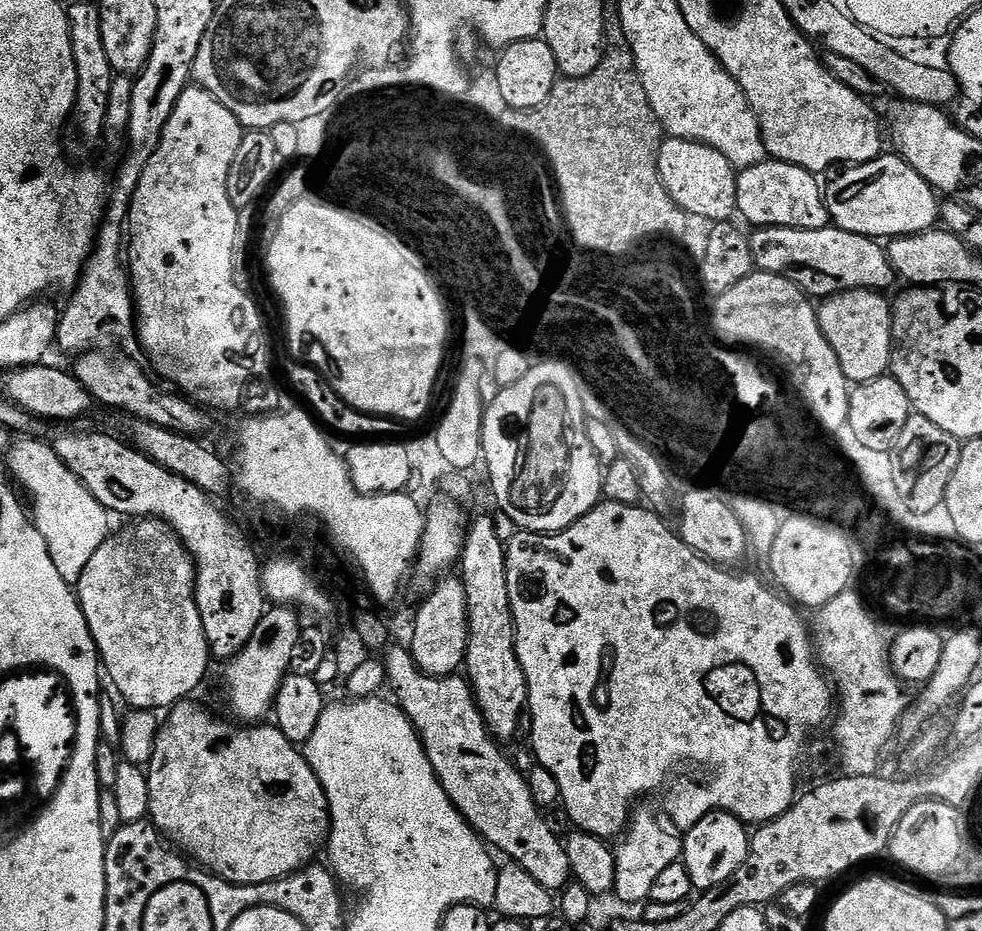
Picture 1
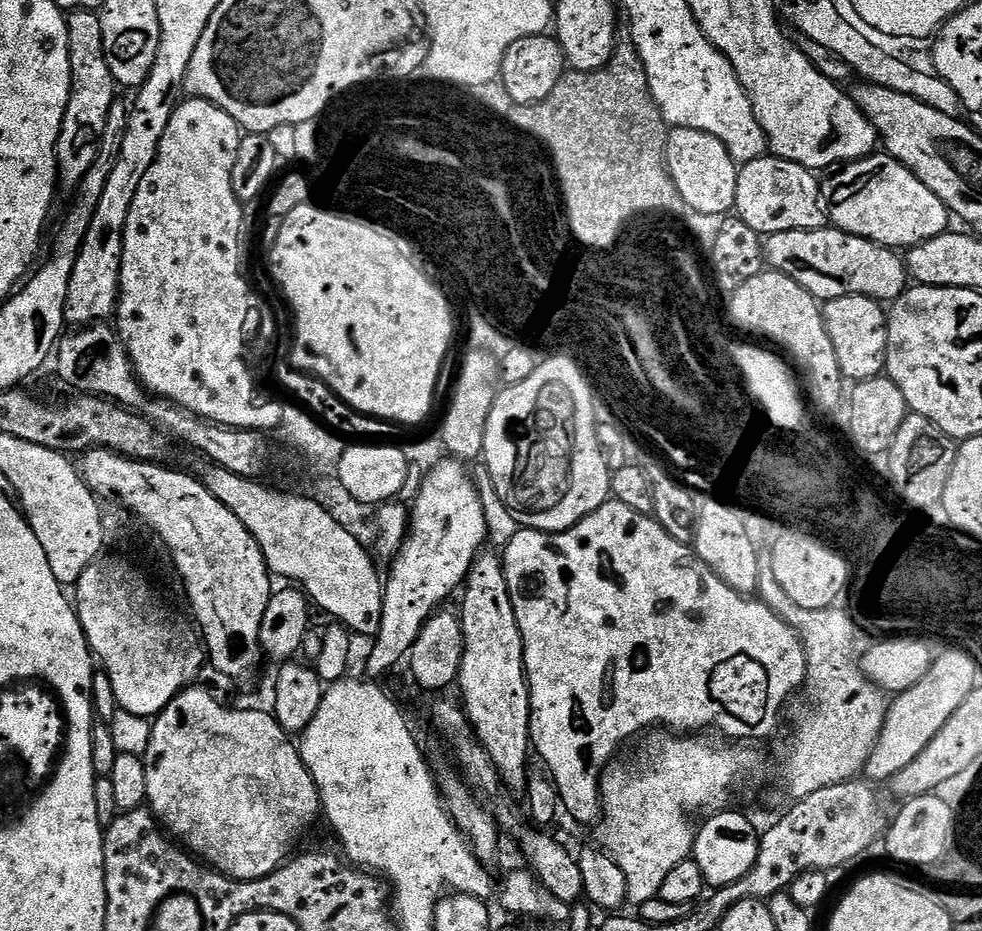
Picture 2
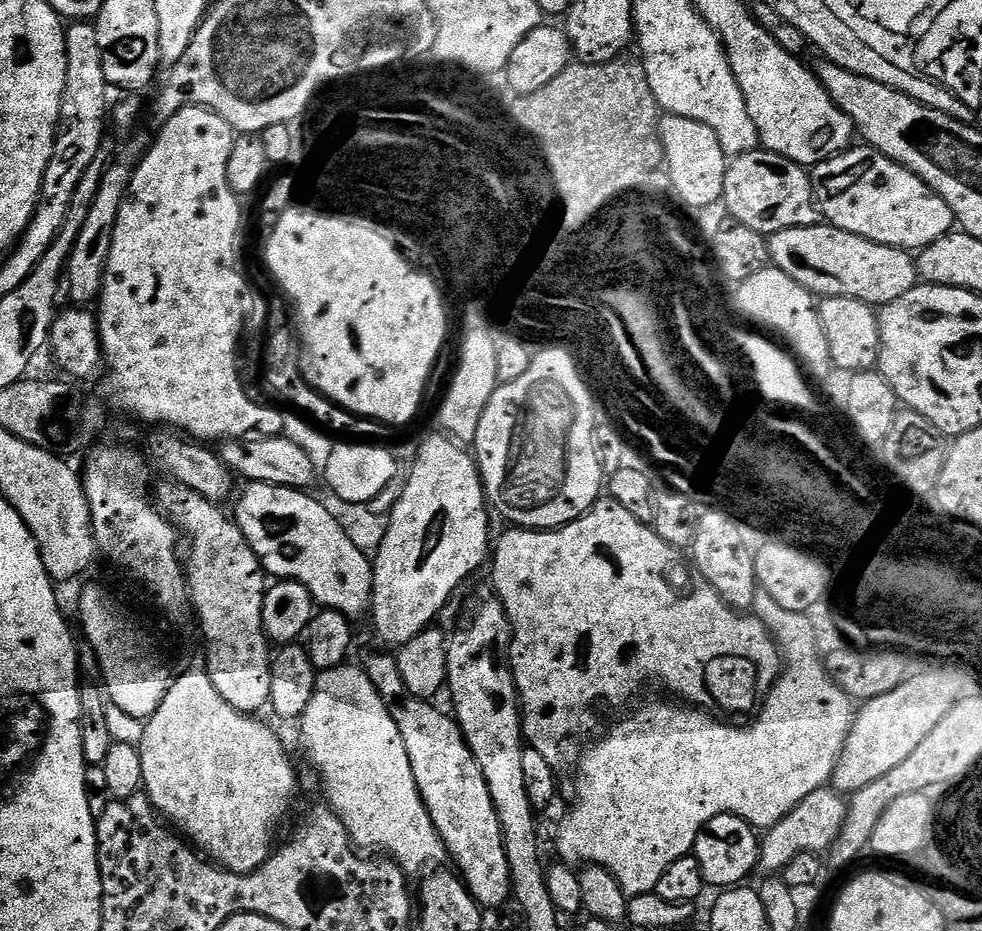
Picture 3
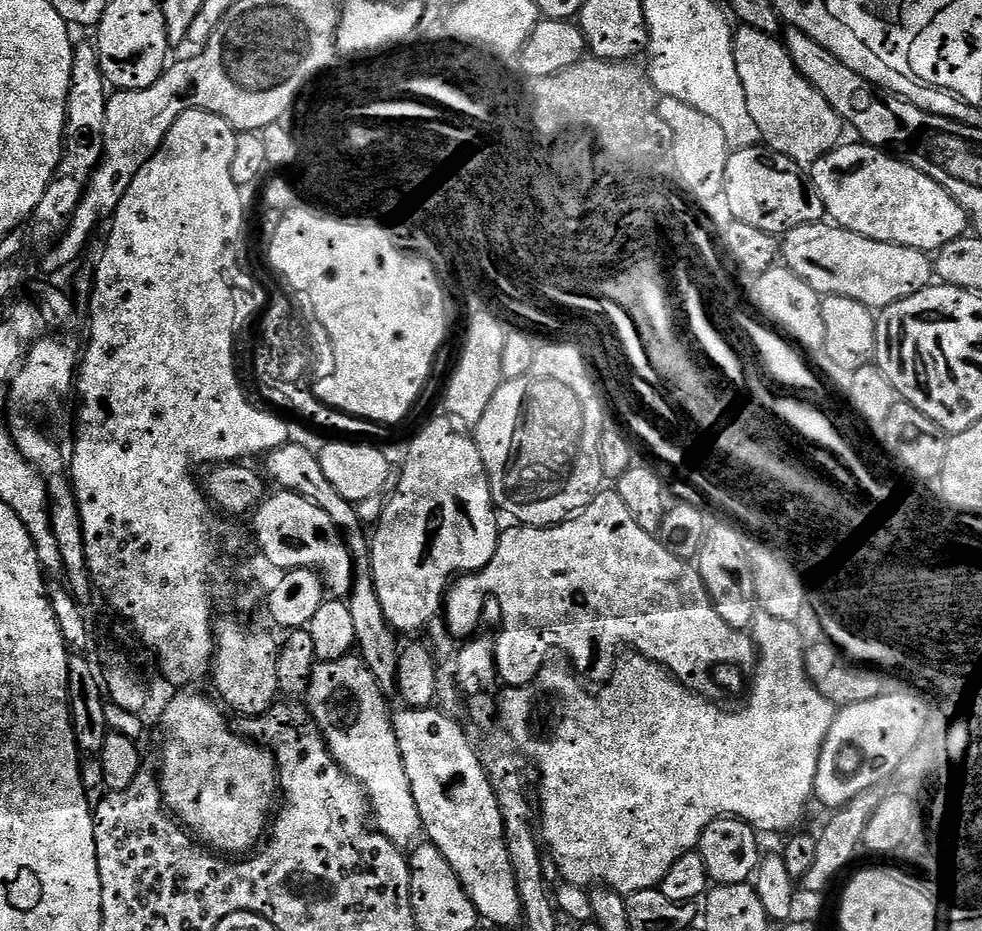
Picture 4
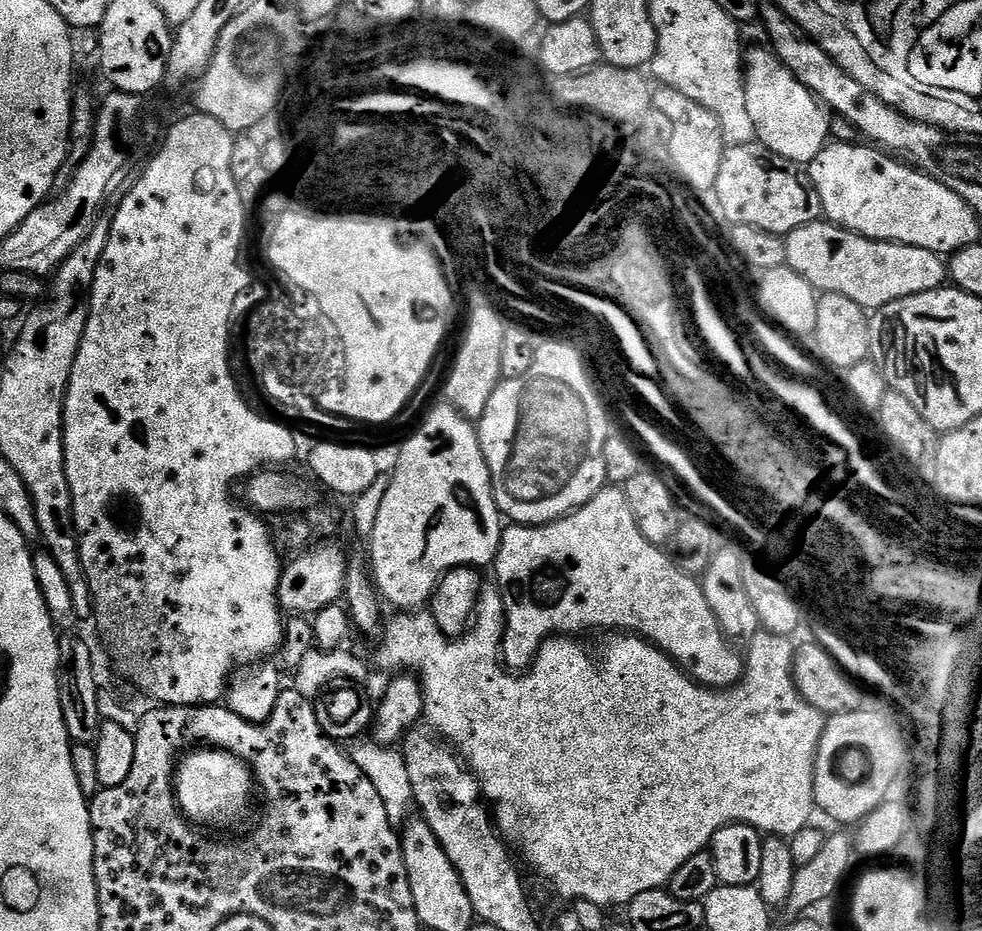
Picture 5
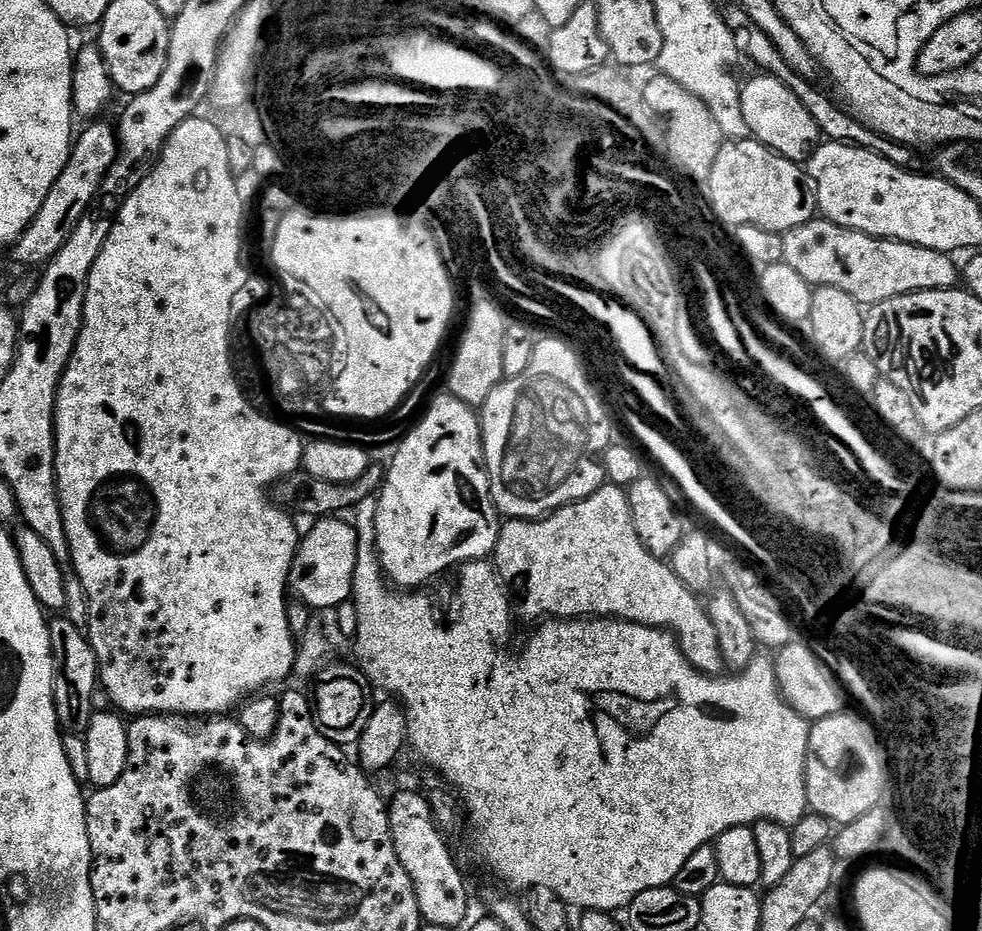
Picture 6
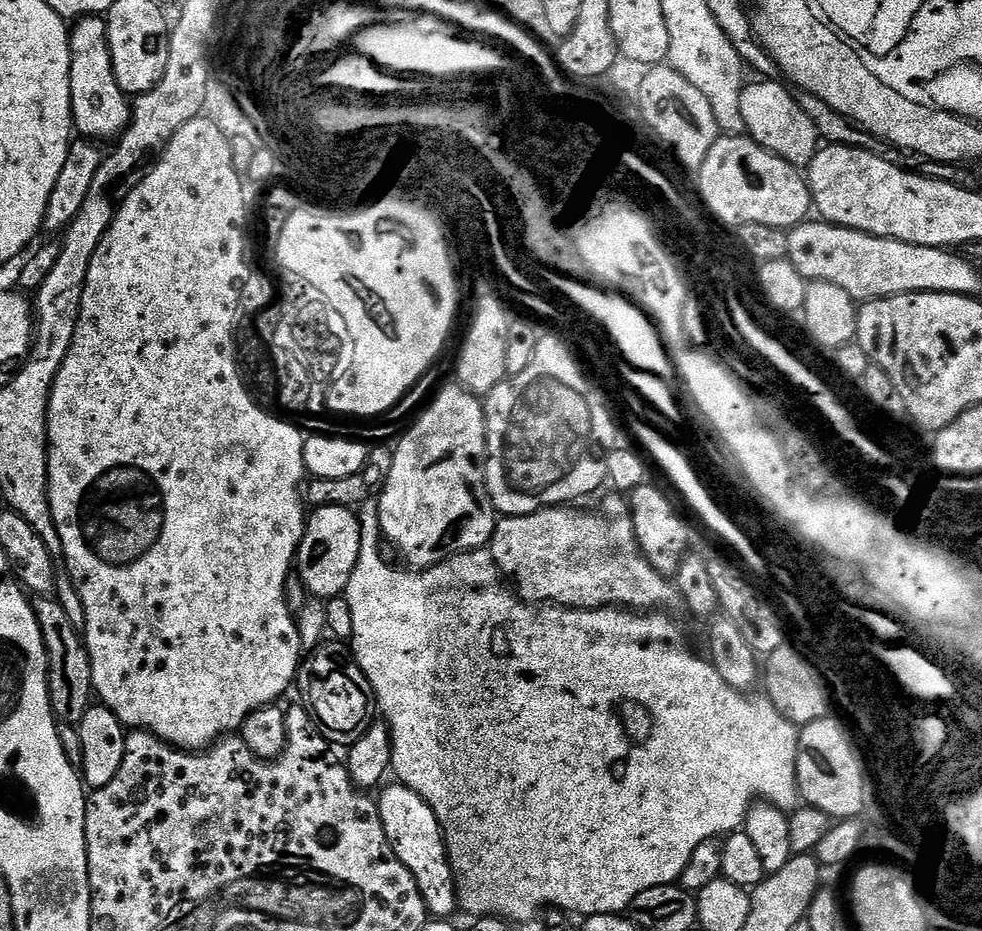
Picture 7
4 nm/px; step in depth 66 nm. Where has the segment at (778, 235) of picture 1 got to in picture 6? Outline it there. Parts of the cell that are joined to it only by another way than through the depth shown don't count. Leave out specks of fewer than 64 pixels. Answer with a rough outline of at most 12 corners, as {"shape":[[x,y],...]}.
{"shape":[[823,218],[784,263],[861,306],[955,289],[951,255]]}

